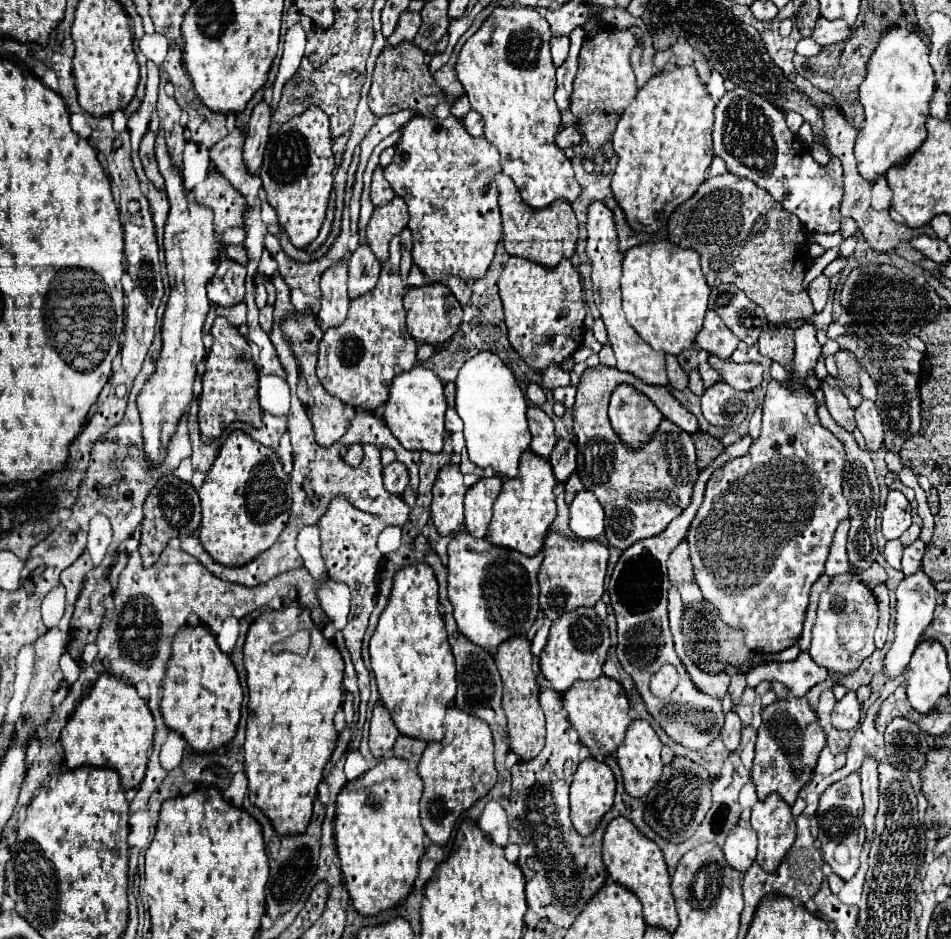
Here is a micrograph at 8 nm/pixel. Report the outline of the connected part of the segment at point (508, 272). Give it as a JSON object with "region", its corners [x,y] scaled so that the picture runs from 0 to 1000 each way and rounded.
{"region":[[[535,275],[525,294],[525,315],[531,330],[533,360],[546,381],[563,396],[571,396],[577,388],[590,388],[613,366],[615,319],[609,288],[600,277],[590,277],[584,288],[556,279],[552,275]]]}

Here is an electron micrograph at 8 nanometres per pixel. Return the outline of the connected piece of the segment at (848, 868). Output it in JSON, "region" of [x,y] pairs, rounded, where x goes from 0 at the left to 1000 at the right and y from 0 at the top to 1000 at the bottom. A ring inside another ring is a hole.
{"region":[[[901,822],[878,833],[863,848],[859,875],[861,875],[861,897],[865,914],[876,924],[876,929],[886,937],[897,935],[899,929],[903,927],[903,909],[907,903],[907,895],[903,895],[903,890],[910,888],[905,878],[905,867],[907,867],[907,850],[905,850],[905,829]]]}

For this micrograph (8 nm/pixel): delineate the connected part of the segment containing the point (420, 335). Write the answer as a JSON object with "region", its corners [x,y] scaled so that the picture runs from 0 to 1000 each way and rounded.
{"region":[[[455,302],[455,305],[430,307],[424,322],[426,322],[426,330],[428,330],[428,351],[438,364],[462,371],[462,368],[468,368],[476,360],[476,356],[483,351],[483,345],[487,339],[487,328],[470,305]]]}

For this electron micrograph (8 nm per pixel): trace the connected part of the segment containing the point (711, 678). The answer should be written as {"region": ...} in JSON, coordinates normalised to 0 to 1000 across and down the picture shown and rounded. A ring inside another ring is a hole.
{"region":[[[727,703],[718,705],[718,709],[720,709],[727,726],[729,726],[739,739],[746,739],[746,741],[756,743],[756,745],[762,741],[768,726],[768,722],[762,716],[760,716],[760,718],[743,718],[741,714],[733,711]]]}

